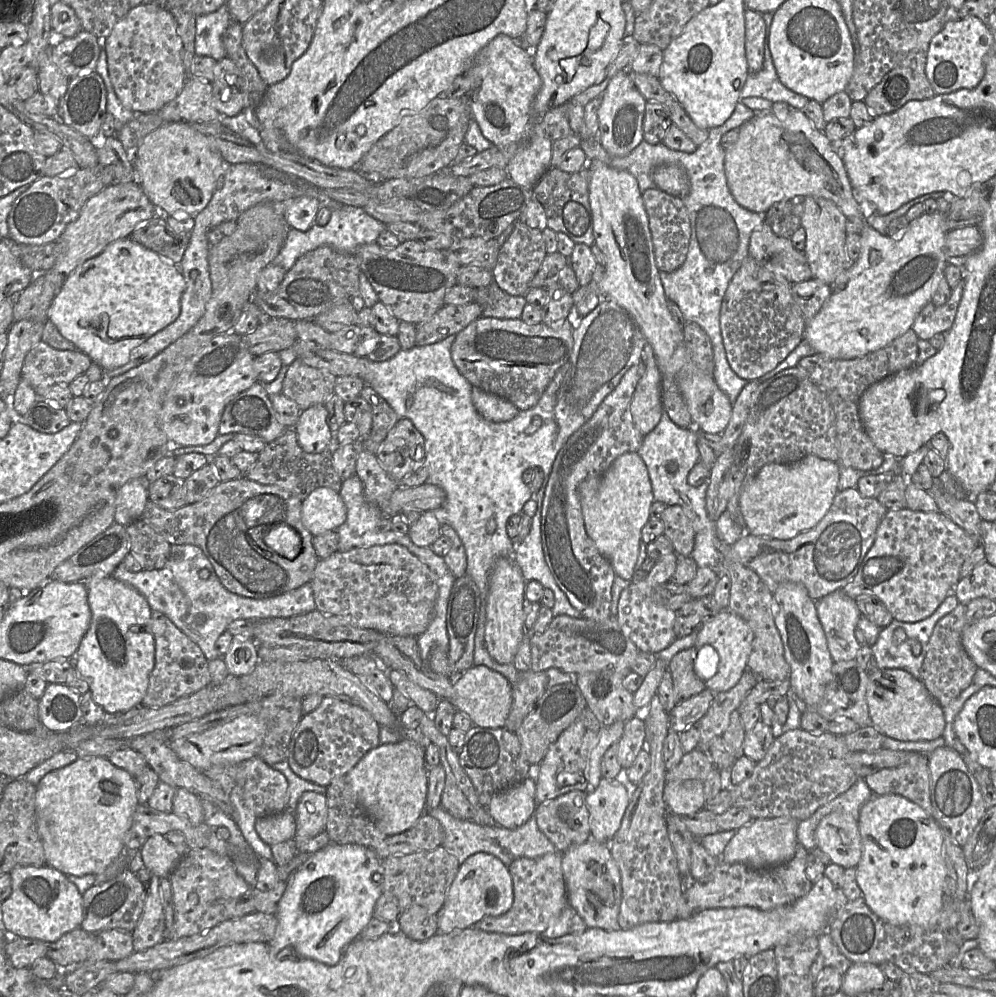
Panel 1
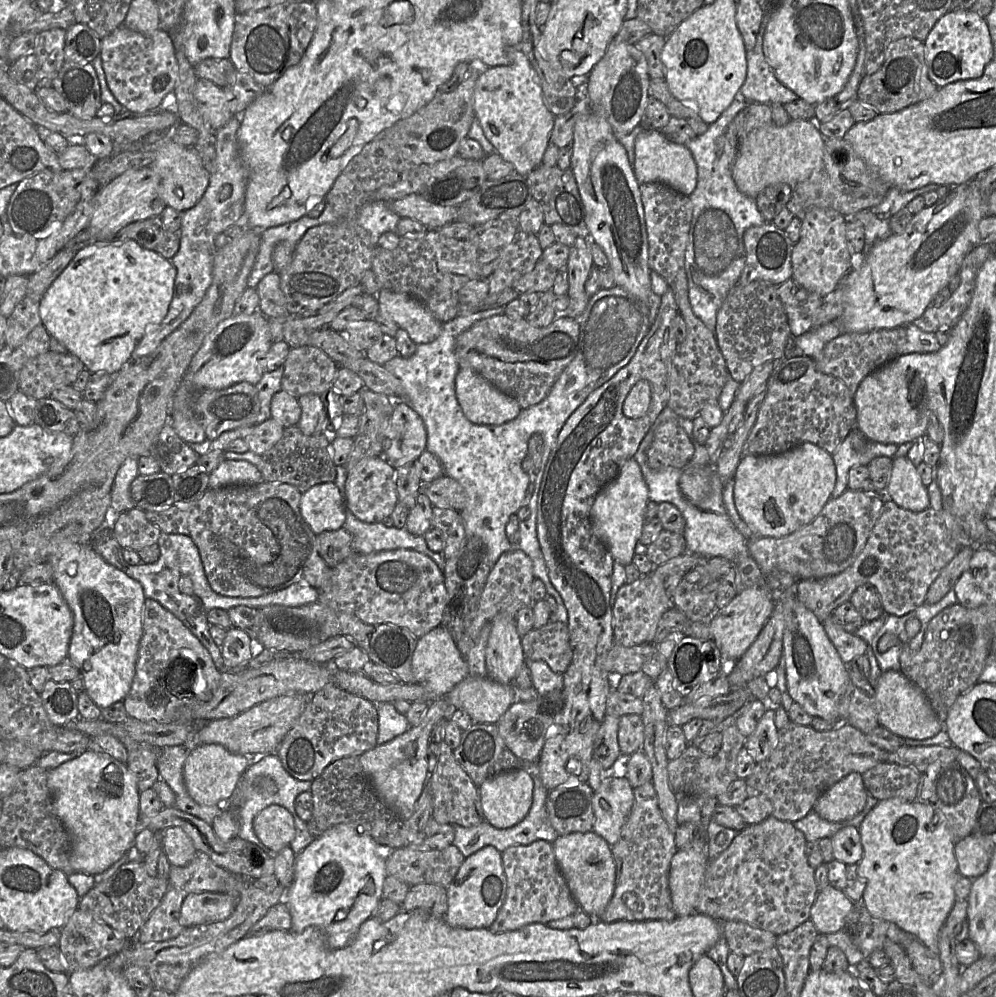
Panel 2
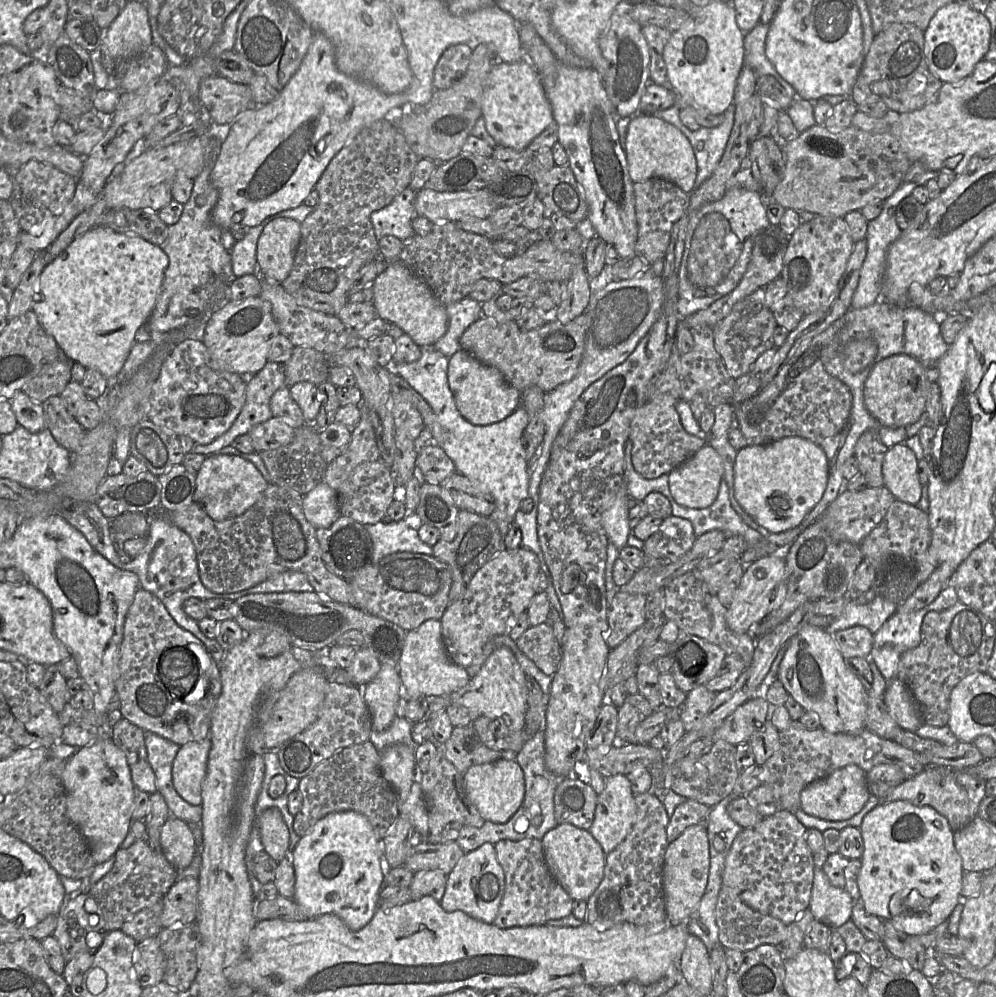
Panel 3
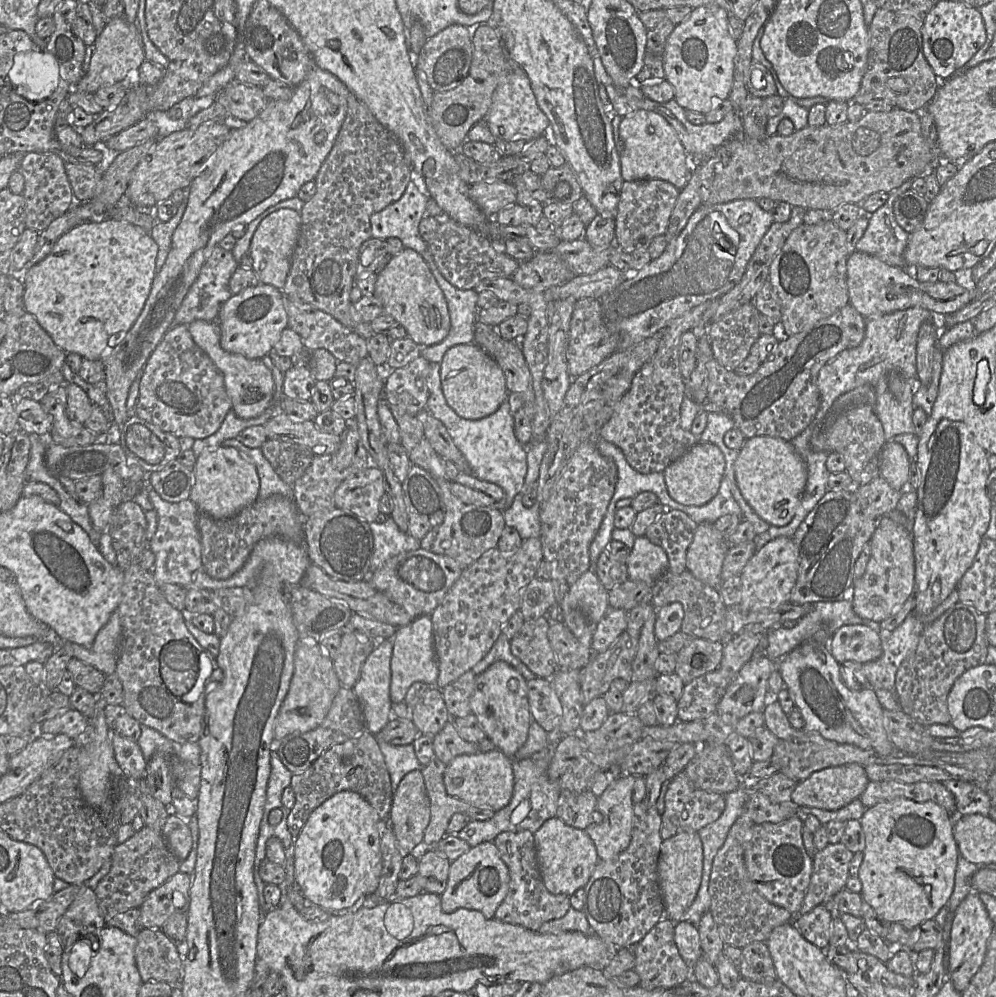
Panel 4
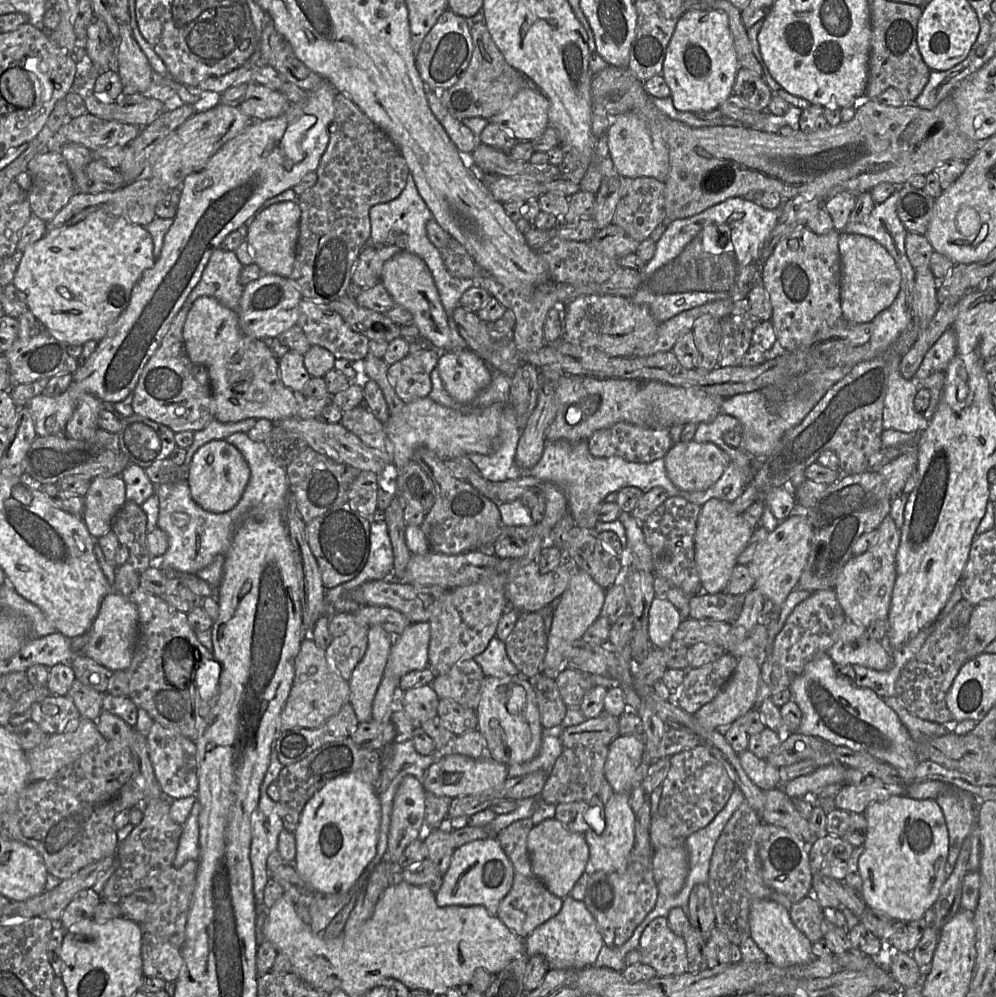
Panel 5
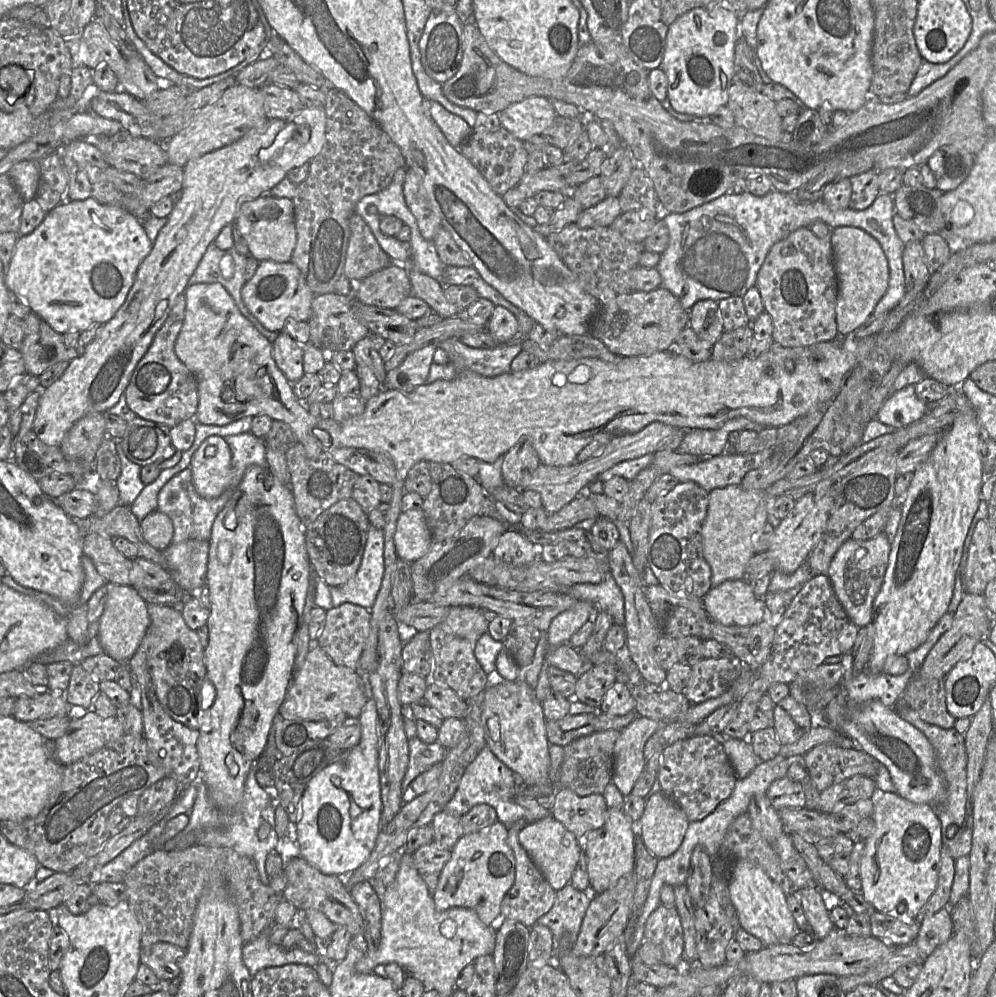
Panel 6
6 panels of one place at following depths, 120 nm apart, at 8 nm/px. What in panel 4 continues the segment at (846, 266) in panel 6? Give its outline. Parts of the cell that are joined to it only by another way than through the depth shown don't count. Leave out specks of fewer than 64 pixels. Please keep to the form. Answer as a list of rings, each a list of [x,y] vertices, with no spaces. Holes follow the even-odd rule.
[[[857,250],[848,256],[846,266],[849,304],[864,318],[882,316],[910,307],[922,307],[934,316],[945,316],[959,311],[975,299],[974,285],[921,282],[913,275],[913,269],[891,266]]]

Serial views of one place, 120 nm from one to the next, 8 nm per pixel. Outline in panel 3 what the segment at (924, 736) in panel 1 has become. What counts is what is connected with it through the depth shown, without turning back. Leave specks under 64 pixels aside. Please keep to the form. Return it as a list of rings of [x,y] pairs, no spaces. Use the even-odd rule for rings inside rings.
[[[898,677],[887,681],[883,701],[891,717],[904,731],[915,733],[924,724],[910,690]]]

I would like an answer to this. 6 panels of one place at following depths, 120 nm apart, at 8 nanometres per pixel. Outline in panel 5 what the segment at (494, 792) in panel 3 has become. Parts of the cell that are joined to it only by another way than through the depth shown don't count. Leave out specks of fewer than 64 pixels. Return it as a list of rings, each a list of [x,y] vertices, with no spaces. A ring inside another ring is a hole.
[[[446,754],[434,762],[425,773],[423,788],[436,796],[455,798],[468,795],[487,795],[499,790],[508,778],[508,765],[490,757],[471,758],[460,754]]]

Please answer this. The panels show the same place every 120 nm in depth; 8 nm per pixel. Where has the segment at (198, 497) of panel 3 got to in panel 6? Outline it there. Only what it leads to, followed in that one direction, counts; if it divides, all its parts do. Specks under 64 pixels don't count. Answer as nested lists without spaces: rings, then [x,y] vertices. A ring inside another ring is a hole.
[[[212,435],[206,438],[193,454],[190,468],[196,492],[213,499],[233,490],[232,454],[225,438]]]

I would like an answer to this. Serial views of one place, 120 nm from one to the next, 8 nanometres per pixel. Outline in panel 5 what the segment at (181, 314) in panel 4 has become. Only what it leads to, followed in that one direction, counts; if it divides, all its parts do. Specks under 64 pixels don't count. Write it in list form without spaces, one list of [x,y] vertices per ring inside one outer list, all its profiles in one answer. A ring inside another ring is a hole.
[[[216,248],[211,253],[199,282],[183,305],[191,307],[197,298],[209,296],[237,314],[244,290],[244,286],[239,280],[243,267],[234,251]]]

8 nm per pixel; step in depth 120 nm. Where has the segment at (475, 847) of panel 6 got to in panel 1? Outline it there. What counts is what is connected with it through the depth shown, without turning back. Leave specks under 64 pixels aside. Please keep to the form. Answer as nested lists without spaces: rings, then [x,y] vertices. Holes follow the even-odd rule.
[[[475,853],[460,865],[444,905],[437,914],[438,930],[448,934],[473,927],[486,917],[503,915],[511,908],[513,899],[513,882],[508,867],[489,853]]]

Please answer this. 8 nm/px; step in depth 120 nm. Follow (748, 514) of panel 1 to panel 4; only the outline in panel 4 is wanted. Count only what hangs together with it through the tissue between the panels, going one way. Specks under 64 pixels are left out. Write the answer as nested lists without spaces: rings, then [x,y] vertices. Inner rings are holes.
[[[772,436],[745,440],[734,464],[738,488],[753,510],[771,526],[791,522],[807,481],[807,469],[790,441]]]

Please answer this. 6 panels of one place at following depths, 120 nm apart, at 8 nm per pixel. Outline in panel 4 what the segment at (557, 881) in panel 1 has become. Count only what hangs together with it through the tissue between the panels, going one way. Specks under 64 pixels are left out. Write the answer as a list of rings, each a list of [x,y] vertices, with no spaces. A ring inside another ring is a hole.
[[[502,832],[493,842],[509,872],[507,894],[493,918],[537,931],[543,923],[563,917],[571,907],[569,896],[551,894],[545,887],[538,869],[533,833]]]

